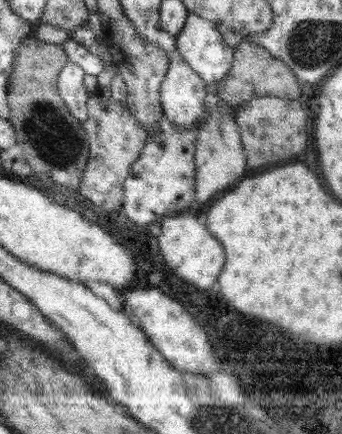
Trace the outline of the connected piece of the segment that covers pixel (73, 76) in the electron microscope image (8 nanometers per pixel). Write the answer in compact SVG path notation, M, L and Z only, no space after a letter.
M71 60L63 67L60 74L60 95L69 105L69 111L84 123L89 118L88 102L90 92L85 90L85 69Z

